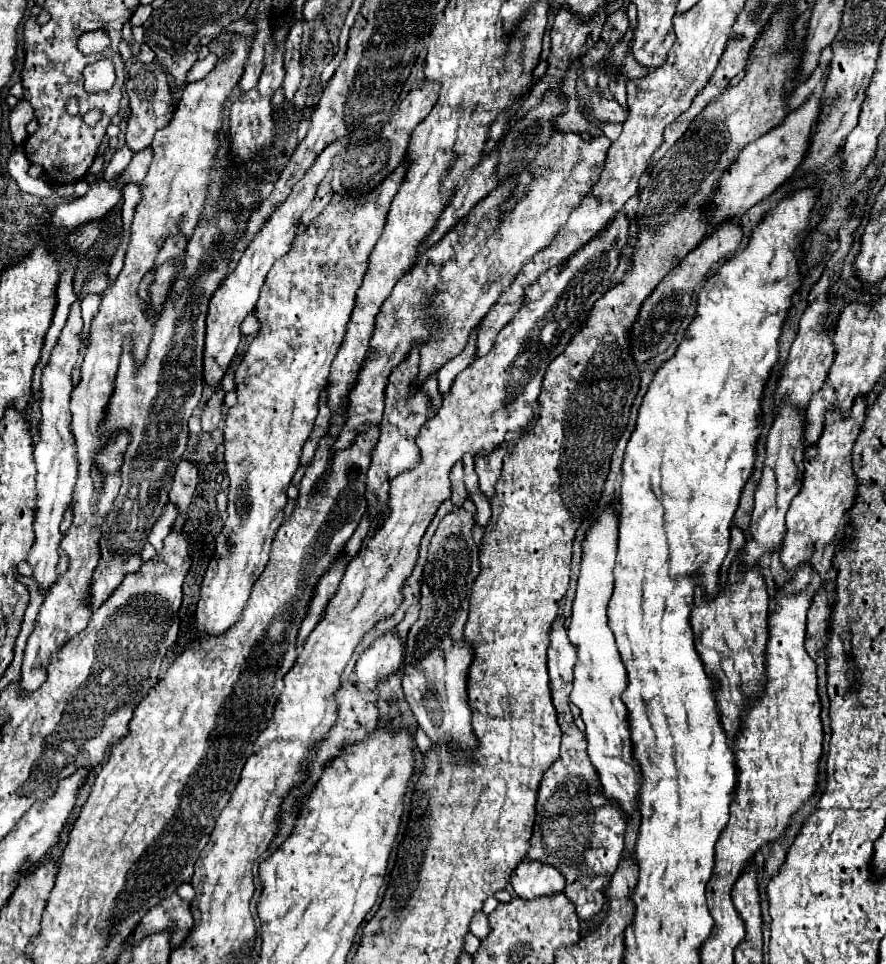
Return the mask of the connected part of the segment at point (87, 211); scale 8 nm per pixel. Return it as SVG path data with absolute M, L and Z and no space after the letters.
M92 176L92 184L90 184L90 190L86 192L86 196L58 206L52 216L52 224L56 228L72 230L86 222L100 220L104 214L110 212L110 208L114 204L118 204L118 200L122 196L122 190L116 186L116 180L118 178L104 182L104 180L96 180Z

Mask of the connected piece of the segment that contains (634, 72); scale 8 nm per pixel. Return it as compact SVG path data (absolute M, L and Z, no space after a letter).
M628 52L626 62L622 64L620 72L622 72L622 76L624 76L626 80L632 80L632 78L642 78L642 76L646 76L646 72L648 72L648 70L646 70L644 66L640 66L640 64L632 58L632 54Z

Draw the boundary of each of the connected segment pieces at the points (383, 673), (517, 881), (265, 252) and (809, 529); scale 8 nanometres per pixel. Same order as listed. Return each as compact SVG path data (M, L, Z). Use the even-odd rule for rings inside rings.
M398 628L388 630L386 634L378 636L370 648L366 648L358 662L356 662L356 676L360 690L372 690L378 688L388 680L390 674L394 674L402 664L402 636Z
M522 860L518 868L514 868L512 886L516 894L524 900L556 894L564 890L564 876L550 864L534 862L534 860Z
M336 140L334 144L330 144L314 162L314 166L304 174L302 180L298 180L292 186L290 196L280 204L280 208L270 216L270 220L262 226L262 230L256 234L256 240L252 240L246 248L246 252L240 256L236 268L228 274L228 278L220 284L220 288L214 292L212 300L210 300L210 310L206 316L206 342L204 342L204 382L212 388L216 388L222 380L222 376L226 374L236 348L240 344L240 324L242 320L254 310L254 304L258 300L260 288L266 280L266 274L270 272L272 264L276 260L280 260L284 254L288 254L294 232L296 232L296 224L302 216L302 212L310 206L310 202L314 200L316 188L318 184L324 180L332 158L340 152L340 148L344 148L346 140Z
M856 402L848 416L830 410L826 414L824 432L816 444L804 448L804 474L800 492L794 496L790 510L786 512L786 536L782 540L780 560L788 570L796 570L800 564L810 562L822 576L822 580L836 580L836 568L832 556L836 546L844 538L848 510L854 506L858 478L852 470L852 446L860 436L866 418L866 404Z

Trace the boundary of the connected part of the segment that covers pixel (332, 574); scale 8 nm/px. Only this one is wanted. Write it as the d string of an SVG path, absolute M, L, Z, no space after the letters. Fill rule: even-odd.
M338 560L334 562L334 566L320 578L318 586L316 586L316 594L314 594L314 600L312 600L312 606L310 606L310 614L306 616L300 632L298 632L298 644L304 644L304 640L308 638L308 634L314 630L314 626L320 622L320 616L322 616L322 610L324 606L328 604L328 600L334 596L334 592L338 590L338 584L342 580L342 574L344 574L344 562Z

